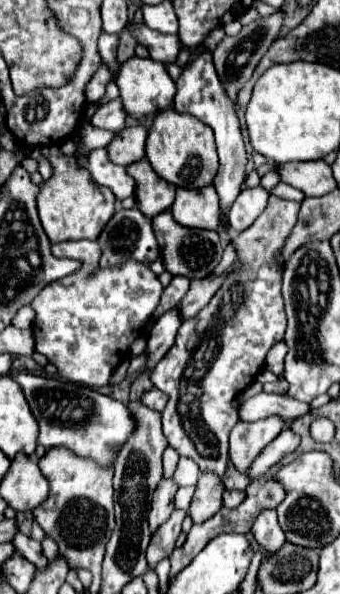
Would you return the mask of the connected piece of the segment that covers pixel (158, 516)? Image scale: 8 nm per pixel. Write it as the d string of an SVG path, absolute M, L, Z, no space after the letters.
M161 478L161 484L157 484L155 496L153 496L153 508L149 512L151 532L155 532L161 526L161 522L165 522L173 512L173 498L177 488L179 486L173 482L173 478Z

